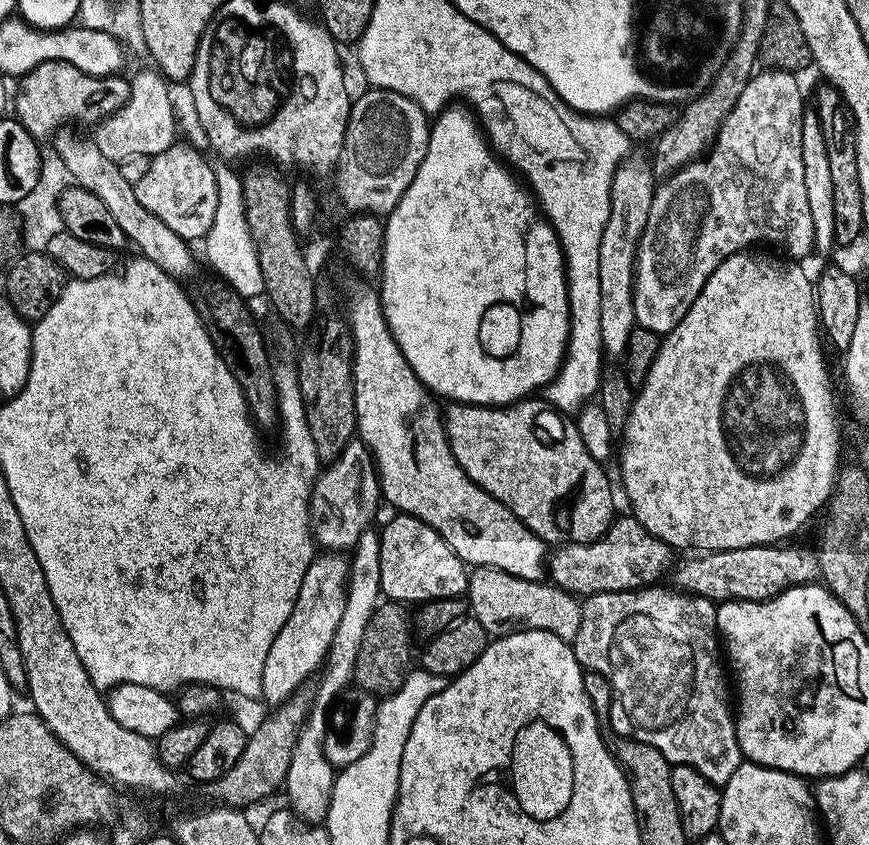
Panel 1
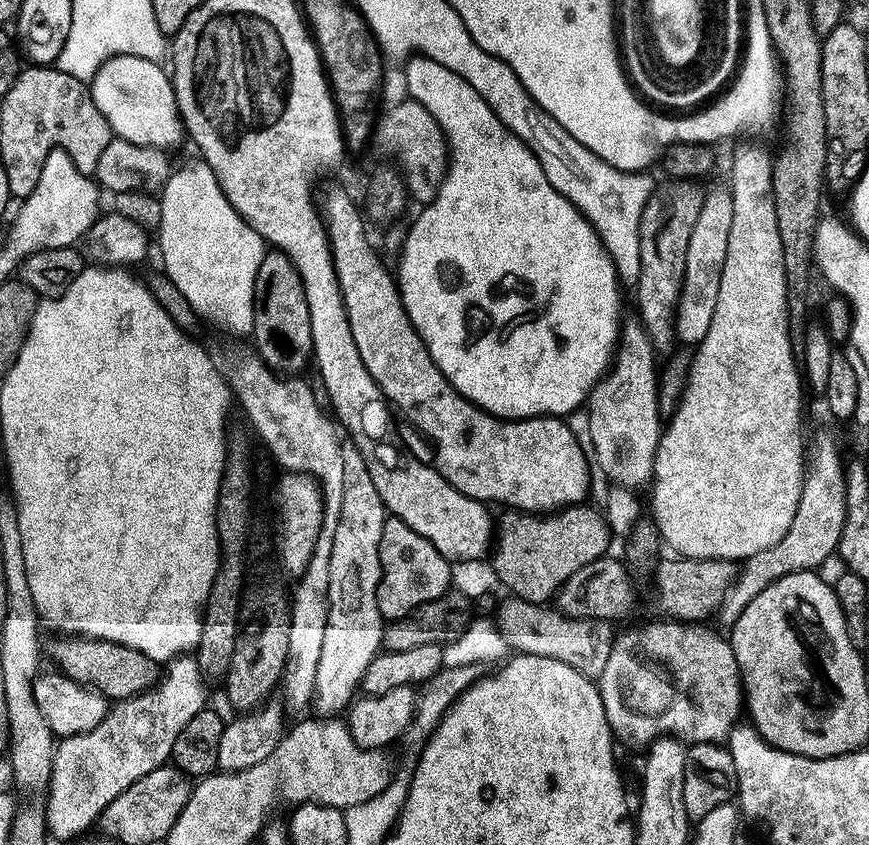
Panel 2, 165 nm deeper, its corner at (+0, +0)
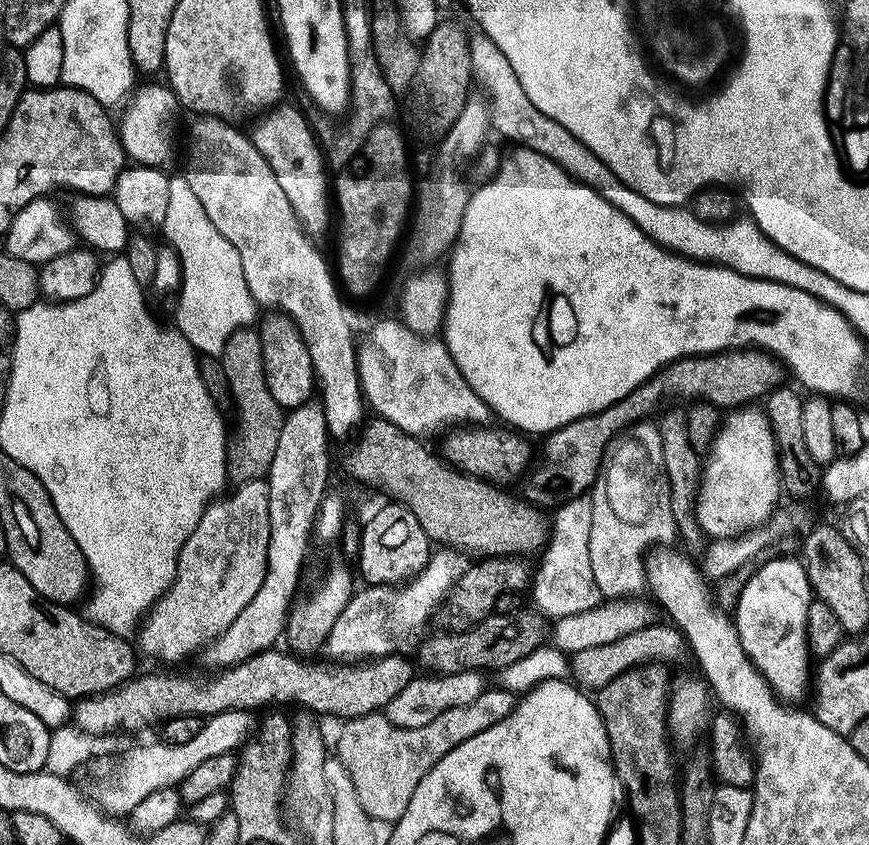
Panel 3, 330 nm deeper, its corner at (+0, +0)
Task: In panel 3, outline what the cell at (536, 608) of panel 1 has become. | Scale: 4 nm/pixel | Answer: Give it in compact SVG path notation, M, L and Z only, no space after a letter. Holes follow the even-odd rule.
M653 622L646 628L621 636L617 641L608 642L602 646L592 646L586 650L578 650L570 656L571 679L581 689L599 690L614 678L618 678L624 671L630 671L635 666L653 662L672 664L672 661L686 652L686 637L679 628L664 624Z

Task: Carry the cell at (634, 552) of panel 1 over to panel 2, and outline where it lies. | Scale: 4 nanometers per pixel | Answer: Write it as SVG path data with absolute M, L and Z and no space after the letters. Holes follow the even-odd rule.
M573 506L571 508L562 508L558 512L544 515L520 514L515 518L516 521L508 528L508 533L504 536L504 541L491 553L490 563L493 570L499 576L499 583L505 588L508 587L513 597L526 602L535 604L548 604L559 592L570 574L582 570L582 566L593 564L596 560L605 555L608 548L608 538L610 531L605 517L595 512L589 506Z

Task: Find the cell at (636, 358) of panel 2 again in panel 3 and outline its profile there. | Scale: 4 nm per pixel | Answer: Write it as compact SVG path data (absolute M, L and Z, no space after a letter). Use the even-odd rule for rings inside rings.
M641 421L639 424L631 425L610 443L601 461L600 474L590 489L589 502L592 508L590 562L594 580L601 595L607 599L623 599L639 595L639 591L642 592L647 585L647 574L644 570L647 552L660 545L671 545L677 539L663 445L664 440L661 438L659 427L653 421Z

